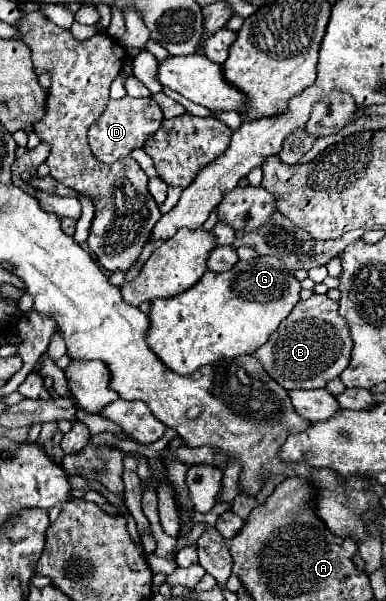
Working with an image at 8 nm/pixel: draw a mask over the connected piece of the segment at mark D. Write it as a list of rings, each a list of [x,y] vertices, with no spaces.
[[[121,98],[121,100],[111,100],[107,104],[107,110],[103,112],[103,116],[93,124],[93,128],[89,132],[91,150],[105,164],[115,162],[119,158],[125,158],[129,154],[129,150],[133,150],[137,146],[143,146],[143,142],[147,140],[147,136],[151,136],[151,134],[157,132],[161,120],[163,120],[161,108],[151,98]]]

